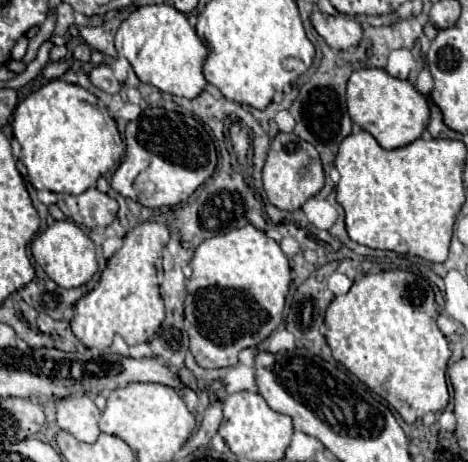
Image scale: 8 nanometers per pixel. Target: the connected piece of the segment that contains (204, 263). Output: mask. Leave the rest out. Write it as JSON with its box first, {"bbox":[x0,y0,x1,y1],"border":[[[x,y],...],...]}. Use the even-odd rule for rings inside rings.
{"bbox":[184,226,290,368],"border":[[[254,226],[236,228],[228,234],[204,240],[192,258],[192,276],[186,284],[184,326],[190,336],[190,352],[202,368],[228,368],[238,360],[238,352],[262,344],[282,322],[284,300],[290,288],[290,262],[280,246]]]}

